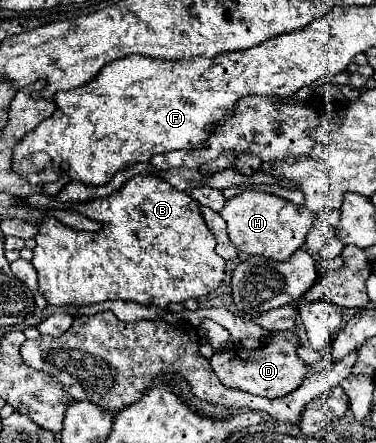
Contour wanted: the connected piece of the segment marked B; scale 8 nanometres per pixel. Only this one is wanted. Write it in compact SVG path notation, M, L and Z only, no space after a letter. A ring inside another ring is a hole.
M135 176L111 196L77 204L73 210L101 222L103 228L99 232L79 232L53 218L45 218L39 224L31 264L39 274L39 294L51 306L129 300L143 306L165 308L171 302L181 304L187 298L207 296L225 280L225 260L215 254L217 242L199 212L197 200L193 200L189 192L177 190L157 176Z

